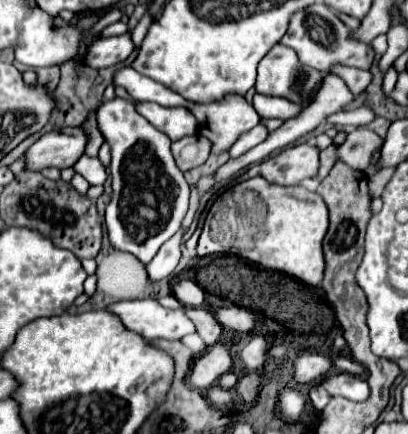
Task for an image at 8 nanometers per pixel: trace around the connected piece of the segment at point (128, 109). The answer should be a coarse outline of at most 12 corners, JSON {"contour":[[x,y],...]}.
{"contour":[[123,98],[97,108],[113,154],[109,240],[151,280],[181,260],[189,184],[171,140]]}

